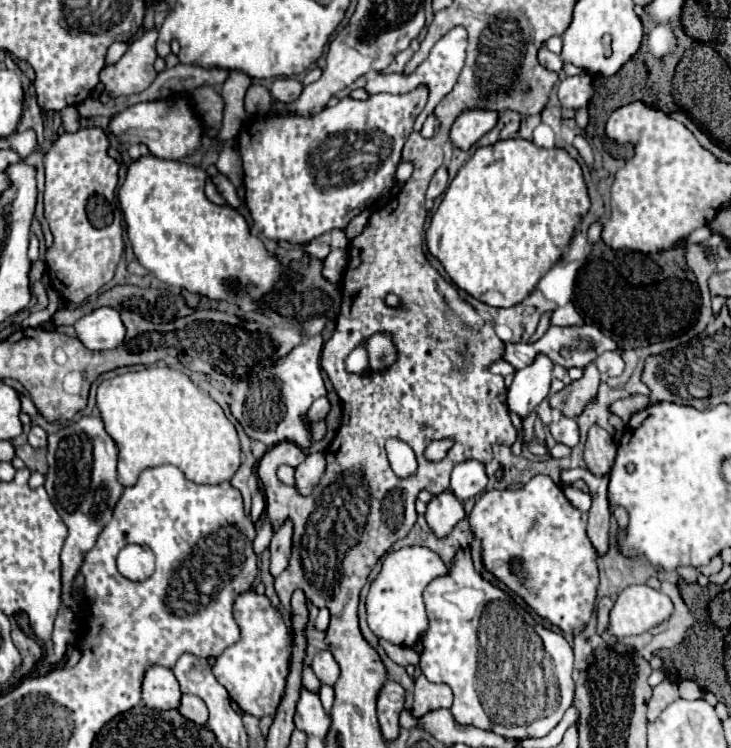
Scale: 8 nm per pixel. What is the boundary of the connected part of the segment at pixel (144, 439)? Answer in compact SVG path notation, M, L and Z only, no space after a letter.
M146 367L138 373L122 373L122 375L116 375L108 381L102 381L100 387L98 387L98 393L96 393L96 401L98 401L98 409L100 409L100 415L104 419L104 425L106 425L106 431L110 433L110 437L114 437L116 445L118 445L118 481L124 485L124 487L130 487L138 481L138 475L148 469L148 467L156 467L156 465L164 465L164 463L170 463L170 465L176 465L190 481L194 483L222 483L222 481L230 481L234 477L234 473L238 471L240 467L240 441L238 441L238 433L234 429L234 425L228 421L228 417L224 415L222 407L208 395L204 393L202 389L198 389L192 379L182 373L182 371L176 371L176 369L170 369L170 367Z

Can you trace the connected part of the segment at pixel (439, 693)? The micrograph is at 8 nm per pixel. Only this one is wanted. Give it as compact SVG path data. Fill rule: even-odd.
M422 673L416 679L416 693L412 711L416 717L432 711L432 709L450 709L452 707L452 691L446 684L436 684L428 681Z

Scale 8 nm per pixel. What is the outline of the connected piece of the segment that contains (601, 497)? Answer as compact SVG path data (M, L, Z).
M564 469L561 473L562 486L571 485L571 478L582 479L590 487L592 507L588 511L588 539L598 557L610 549L610 509L606 499L608 477L594 477L588 469Z

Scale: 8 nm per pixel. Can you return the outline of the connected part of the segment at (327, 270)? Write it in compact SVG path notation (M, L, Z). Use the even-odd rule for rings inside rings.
M332 249L330 255L328 255L326 261L324 261L322 275L324 275L330 283L340 283L344 271L346 271L346 251L344 251L344 249Z

